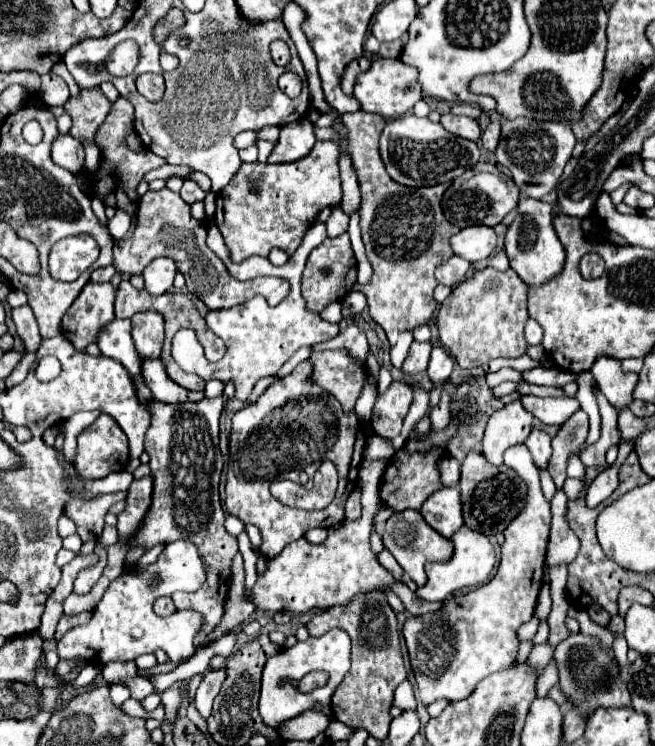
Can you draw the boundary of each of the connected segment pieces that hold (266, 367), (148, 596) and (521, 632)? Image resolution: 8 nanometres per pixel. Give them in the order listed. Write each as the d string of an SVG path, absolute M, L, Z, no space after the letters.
M316 221L313 227L307 231L307 235L301 241L299 249L281 267L271 265L271 261L265 259L265 257L249 257L249 259L245 259L241 263L235 263L235 261L231 261L229 249L227 249L227 245L225 245L225 241L221 237L221 231L217 229L215 223L211 223L207 227L207 233L209 233L207 235L209 249L215 251L223 259L223 263L227 265L227 271L235 279L247 281L253 279L253 277L271 275L271 277L283 277L291 285L287 301L281 301L277 307L269 307L263 297L253 297L253 299L249 299L247 303L243 303L239 307L227 309L227 311L209 311L207 313L207 317L205 317L207 327L215 335L219 335L225 341L225 345L227 345L225 357L221 361L217 361L217 363L209 363L207 361L203 347L200 345L196 332L193 329L180 329L173 337L171 354L183 371L195 373L195 375L199 375L205 381L209 381L209 379L219 379L223 383L233 381L235 383L235 397L237 399L245 399L245 403L247 403L247 397L251 395L255 383L259 379L263 379L263 377L275 375L281 369L281 365L299 347L315 345L315 343L321 343L321 341L329 341L329 339L333 339L339 333L339 325L327 323L317 313L307 309L307 303L301 297L301 289L299 289L301 273L303 273L303 267L305 267L305 261L307 261L309 253L327 238L326 225Z
M187 541L169 543L159 559L143 573L123 571L105 591L91 621L81 627L73 627L57 643L61 659L85 659L87 663L111 663L111 661L135 661L143 653L155 653L163 649L173 663L179 663L195 653L193 637L201 631L202 614L194 610L176 610L170 617L155 615L153 603L161 595L175 591L197 591L207 579L199 549Z
M533 617L531 621L527 621L525 625L521 625L519 629L517 629L517 639L519 639L519 643L523 643L523 641L527 641L527 639L533 639L535 637L535 633L537 633L537 625L539 625L539 621Z

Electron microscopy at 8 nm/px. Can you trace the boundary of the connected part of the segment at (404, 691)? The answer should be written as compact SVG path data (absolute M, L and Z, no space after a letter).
M403 681L397 685L395 689L395 701L393 701L397 707L401 707L403 711L407 709L415 709L417 707L417 701L413 697L413 687L409 681Z

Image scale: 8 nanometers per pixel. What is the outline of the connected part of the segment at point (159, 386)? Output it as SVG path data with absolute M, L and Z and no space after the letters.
M143 359L143 371L145 383L159 403L187 403L205 399L203 391L187 391L177 383L173 383L159 359Z

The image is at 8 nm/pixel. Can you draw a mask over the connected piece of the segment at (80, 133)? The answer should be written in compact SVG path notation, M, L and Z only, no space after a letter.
M99 87L93 91L81 91L79 97L69 97L65 109L73 119L71 135L81 143L95 143L95 133L99 123L105 119L105 113L109 113L109 107L111 103L105 99Z

